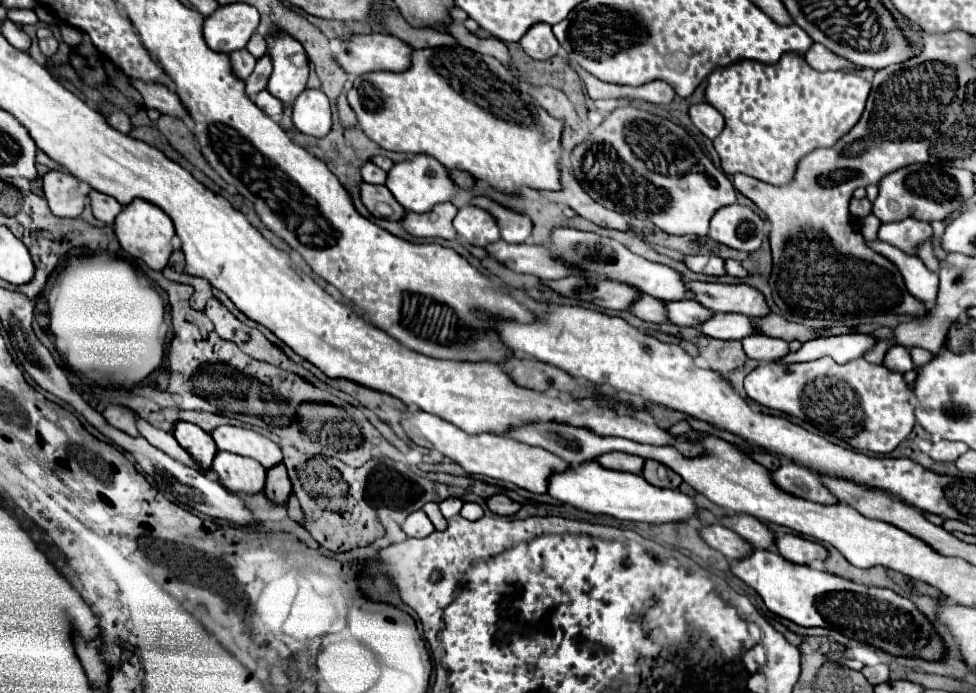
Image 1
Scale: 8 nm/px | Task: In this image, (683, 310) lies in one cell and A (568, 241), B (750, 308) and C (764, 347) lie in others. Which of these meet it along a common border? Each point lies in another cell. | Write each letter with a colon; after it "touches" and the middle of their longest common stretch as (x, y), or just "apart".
A: touches (677, 300)
B: touches (701, 304)
C: apart

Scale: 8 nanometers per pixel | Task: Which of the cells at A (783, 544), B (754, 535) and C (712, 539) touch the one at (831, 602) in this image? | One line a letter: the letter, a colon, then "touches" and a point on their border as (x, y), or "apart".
A: touches (787, 558)
B: touches (763, 548)
C: touches (742, 557)

